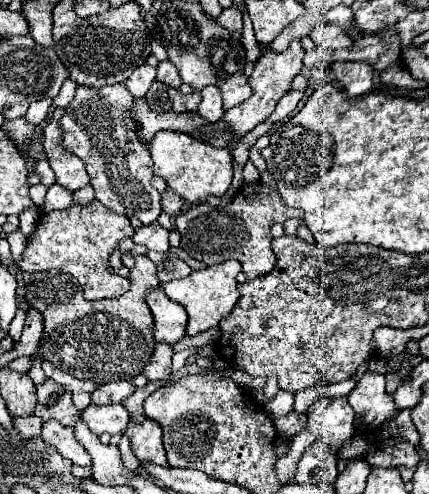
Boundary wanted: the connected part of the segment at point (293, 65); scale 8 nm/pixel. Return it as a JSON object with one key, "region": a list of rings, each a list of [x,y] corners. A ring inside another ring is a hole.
{"region":[[[298,39],[292,41],[290,47],[286,51],[282,51],[282,53],[276,53],[276,51],[270,51],[270,49],[266,49],[262,53],[262,57],[256,61],[256,67],[254,67],[252,75],[248,77],[248,85],[252,87],[252,95],[244,103],[240,103],[240,105],[236,105],[236,107],[232,107],[230,111],[224,113],[224,121],[232,127],[232,131],[236,133],[236,139],[244,137],[258,123],[262,123],[264,119],[270,117],[270,113],[276,109],[282,95],[286,95],[290,91],[292,79],[300,73],[302,57],[304,57],[304,49],[300,47]]]}

